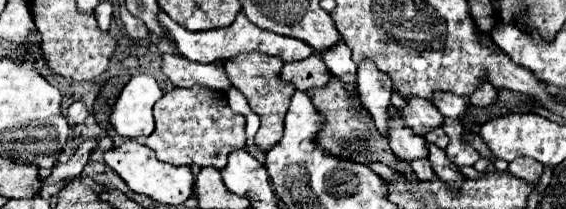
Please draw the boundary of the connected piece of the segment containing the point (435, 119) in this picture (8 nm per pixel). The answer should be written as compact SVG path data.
M411 98L407 108L403 108L403 118L405 124L415 132L415 134L427 134L433 128L443 126L443 116L441 112L433 106L433 102L427 102L423 98Z

